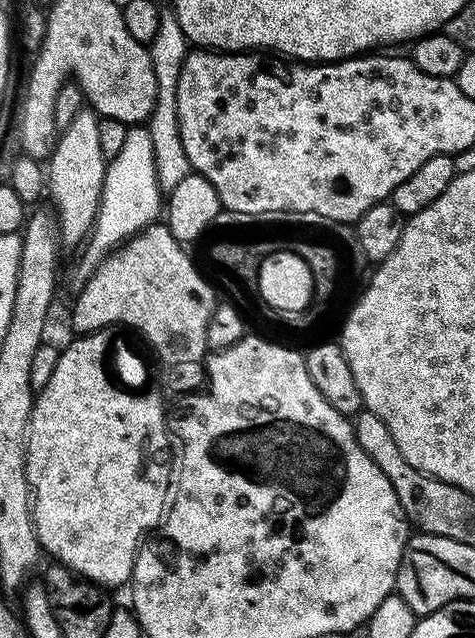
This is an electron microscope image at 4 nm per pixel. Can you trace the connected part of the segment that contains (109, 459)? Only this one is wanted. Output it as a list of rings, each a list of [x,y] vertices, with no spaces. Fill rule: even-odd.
[[[114,326],[79,336],[82,336],[79,340],[59,351],[51,378],[33,401],[30,429],[24,437],[26,480],[30,483],[39,549],[85,580],[114,590],[117,584],[129,585],[134,558],[144,540],[142,535],[149,528],[157,529],[164,520],[158,508],[162,506],[160,490],[165,468],[160,462],[162,431],[168,427],[168,416],[166,420],[164,400],[154,400],[154,396],[130,396],[130,392],[122,392],[122,388],[114,384],[114,376],[130,376],[130,368],[142,372],[142,364],[134,360],[129,339],[114,340]],[[118,344],[122,344],[122,352],[118,352],[122,364],[110,364],[110,360],[114,360],[110,348],[118,348]]]

